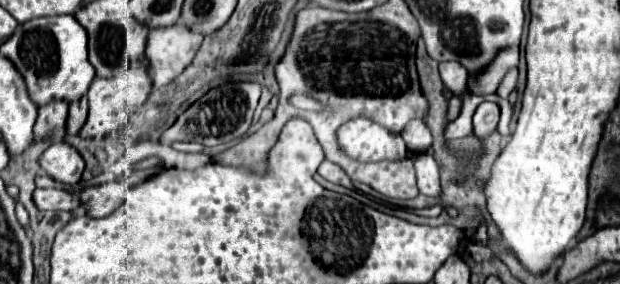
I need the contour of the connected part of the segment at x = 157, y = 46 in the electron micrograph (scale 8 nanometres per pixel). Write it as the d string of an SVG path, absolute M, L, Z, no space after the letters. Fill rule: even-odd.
M180 23L148 33L146 59L152 87L164 87L184 71L200 49L202 35L180 27Z

